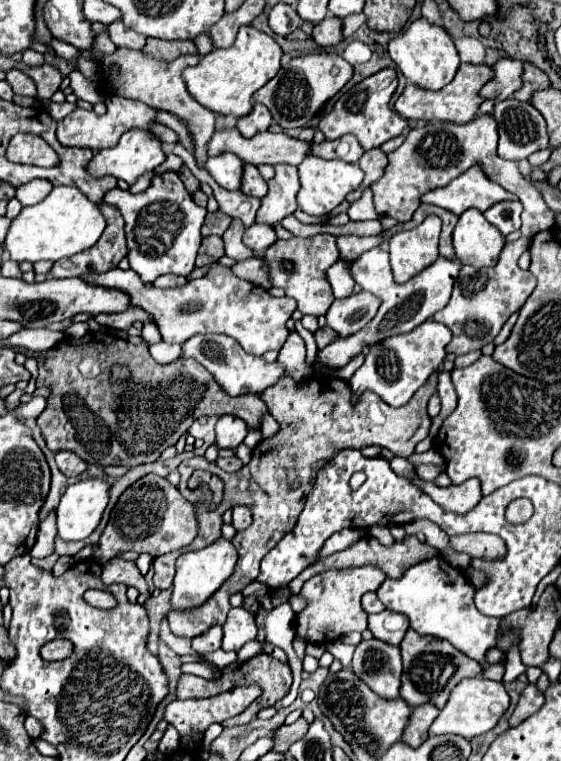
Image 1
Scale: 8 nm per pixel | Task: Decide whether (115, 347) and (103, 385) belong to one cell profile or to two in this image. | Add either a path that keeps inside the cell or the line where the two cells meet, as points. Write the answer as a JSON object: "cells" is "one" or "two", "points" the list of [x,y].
{"cells":"one","points":[[105,380]]}

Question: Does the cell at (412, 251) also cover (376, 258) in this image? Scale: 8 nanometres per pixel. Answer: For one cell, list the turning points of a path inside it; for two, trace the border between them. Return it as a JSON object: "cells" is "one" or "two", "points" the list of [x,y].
{"cells":"two","points":[[386,248],[388,250],[388,256],[390,256],[390,266],[392,267],[394,280],[397,283]]}

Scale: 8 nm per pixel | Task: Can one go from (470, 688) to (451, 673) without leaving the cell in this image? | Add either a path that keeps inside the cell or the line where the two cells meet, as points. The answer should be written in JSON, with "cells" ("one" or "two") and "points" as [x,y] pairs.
{"cells":"two","points":[[440,710],[447,704],[451,691],[461,681],[481,675]]}

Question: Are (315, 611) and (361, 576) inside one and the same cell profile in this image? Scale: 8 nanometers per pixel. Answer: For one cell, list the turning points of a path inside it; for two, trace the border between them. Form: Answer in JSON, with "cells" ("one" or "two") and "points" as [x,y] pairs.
{"cells":"one","points":[[342,592]]}

